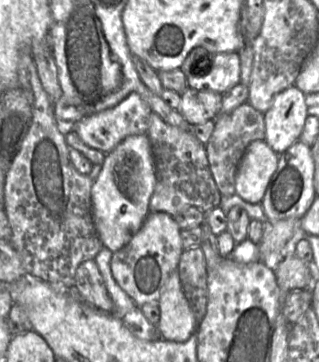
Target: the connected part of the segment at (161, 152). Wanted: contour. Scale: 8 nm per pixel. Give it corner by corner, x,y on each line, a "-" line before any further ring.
152,112
147,132
155,162
156,184
150,200
150,212
166,212
176,216
189,207
207,214
220,207
222,195
213,178
206,147
191,128
180,128
166,123

